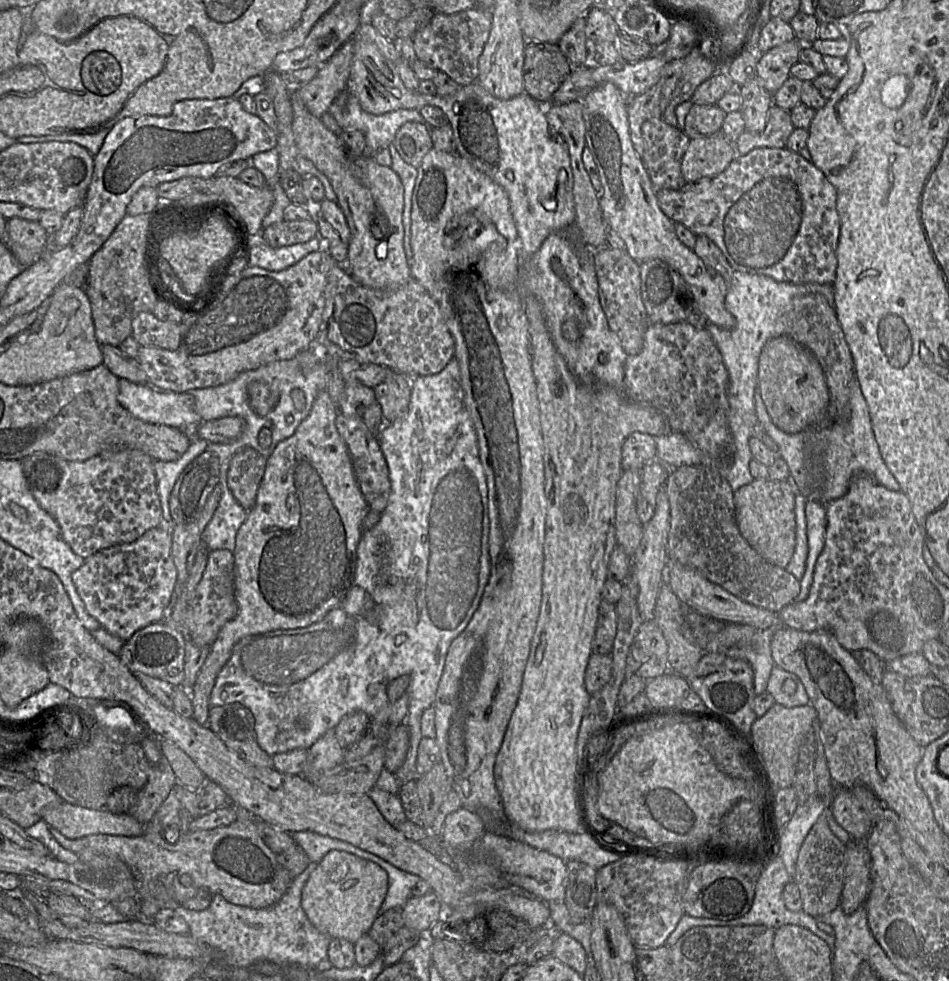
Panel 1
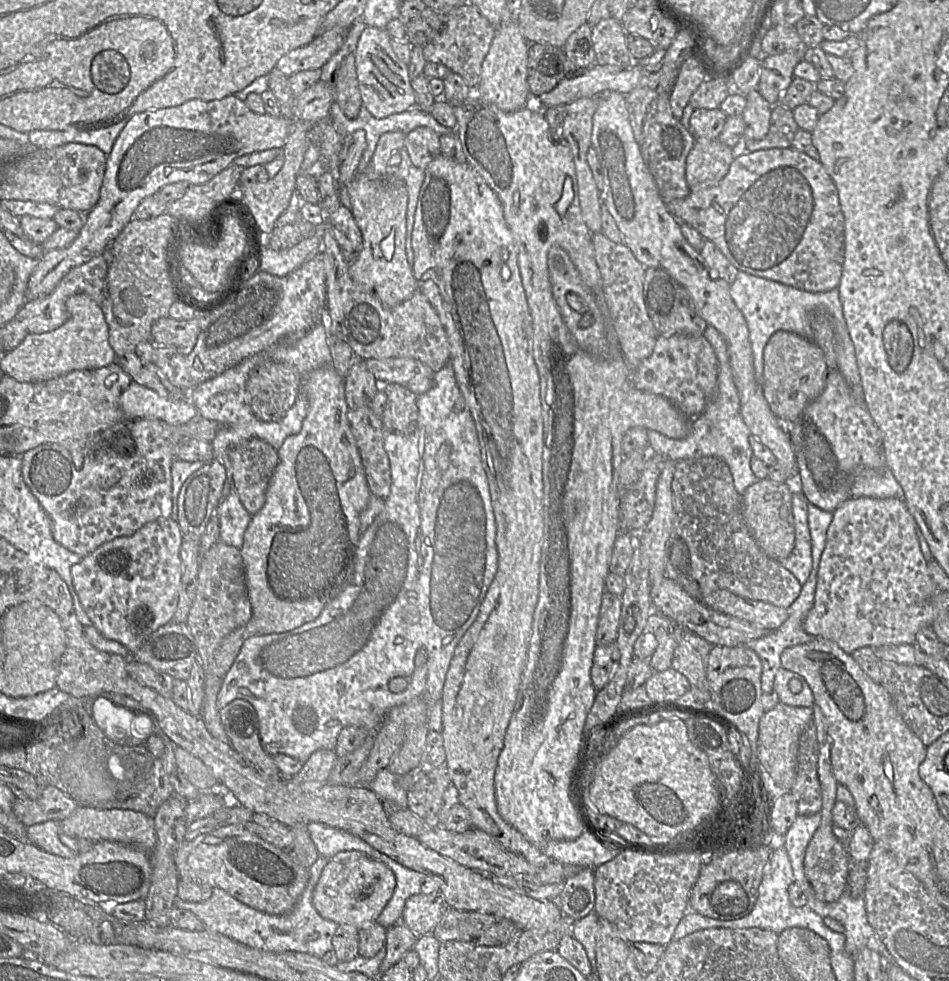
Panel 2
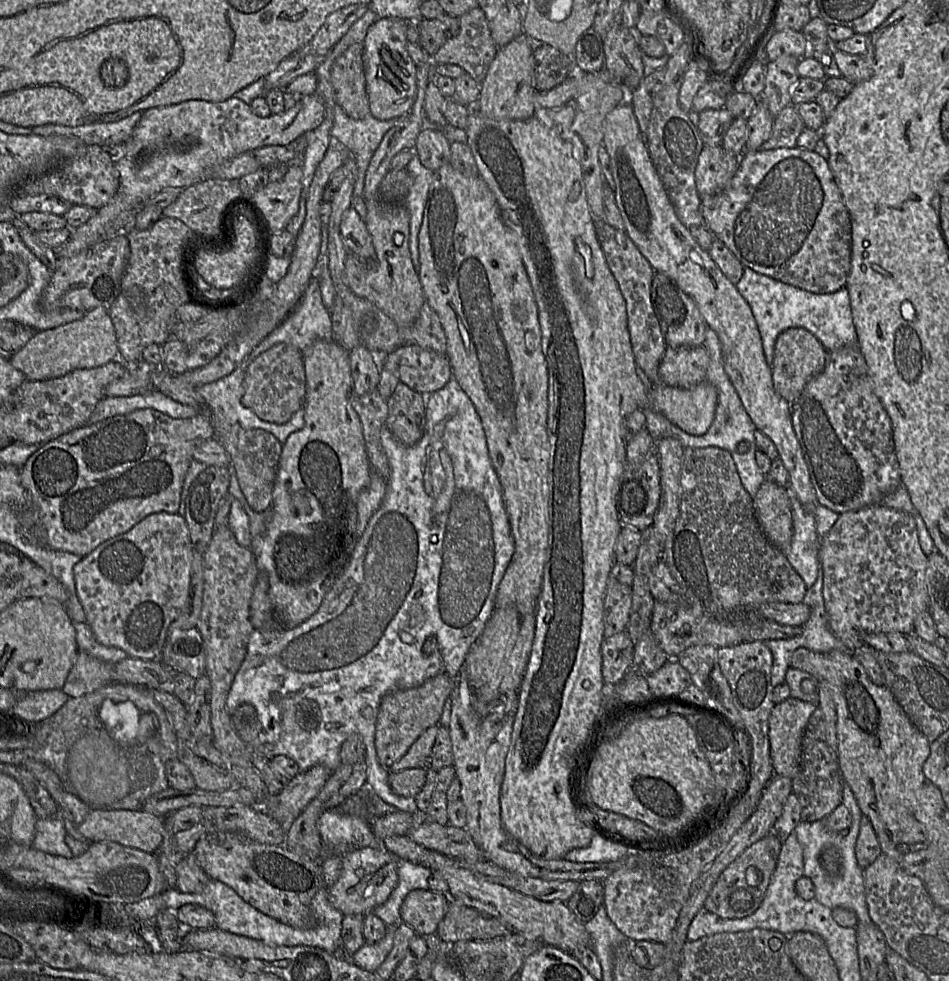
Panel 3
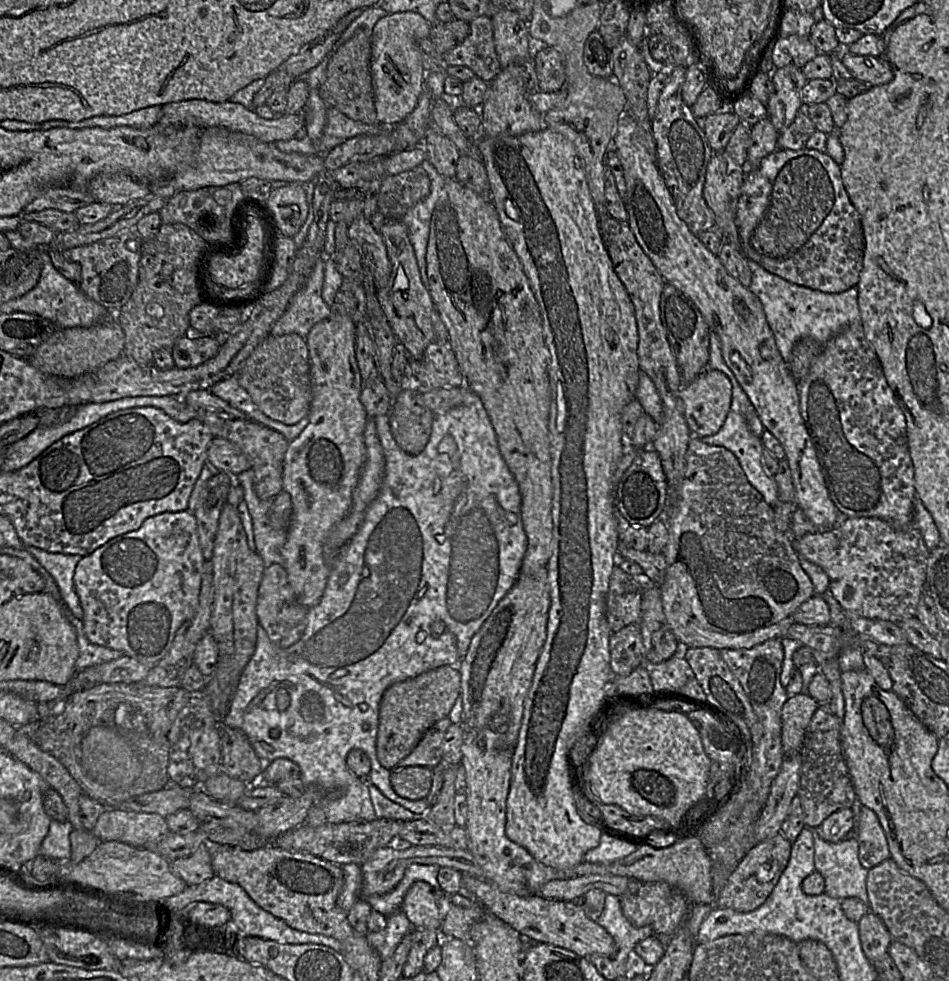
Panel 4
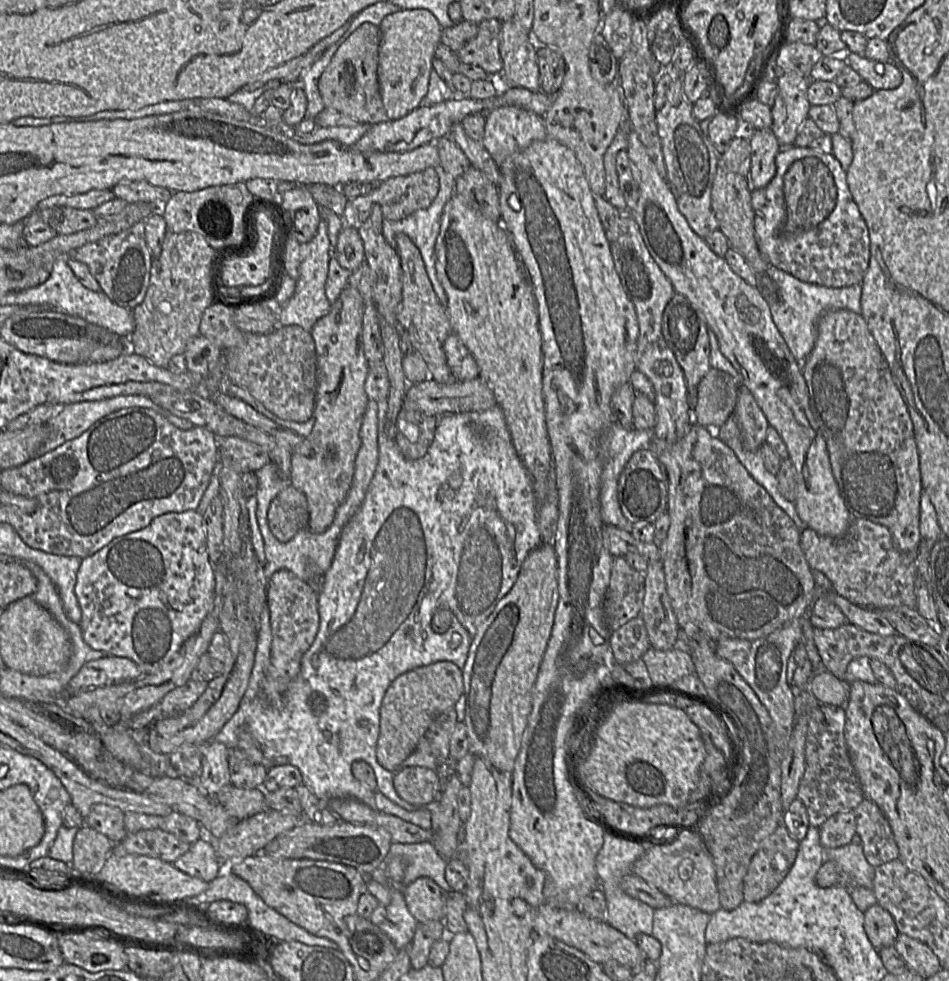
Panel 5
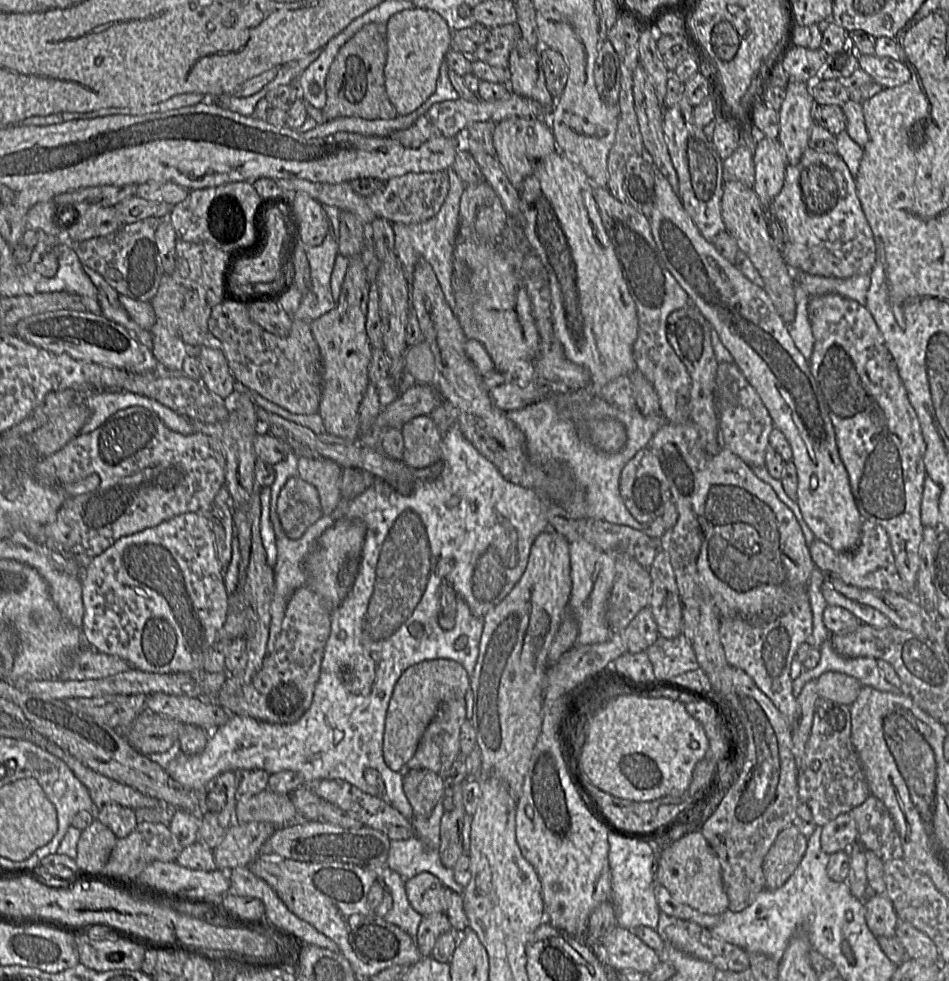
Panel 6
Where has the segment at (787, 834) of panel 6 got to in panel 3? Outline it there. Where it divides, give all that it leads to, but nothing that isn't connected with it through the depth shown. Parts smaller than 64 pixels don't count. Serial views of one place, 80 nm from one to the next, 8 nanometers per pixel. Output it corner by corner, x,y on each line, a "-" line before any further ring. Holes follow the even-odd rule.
773,833
749,846
721,873
704,902
703,910
726,919
741,919
753,914
763,901
781,847
782,840

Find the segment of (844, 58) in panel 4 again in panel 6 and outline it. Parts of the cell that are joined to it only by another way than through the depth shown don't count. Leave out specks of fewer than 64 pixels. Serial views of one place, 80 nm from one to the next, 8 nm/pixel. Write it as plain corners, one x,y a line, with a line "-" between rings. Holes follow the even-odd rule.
861,54
858,60
860,68
884,88
900,86
911,78
908,66
894,58

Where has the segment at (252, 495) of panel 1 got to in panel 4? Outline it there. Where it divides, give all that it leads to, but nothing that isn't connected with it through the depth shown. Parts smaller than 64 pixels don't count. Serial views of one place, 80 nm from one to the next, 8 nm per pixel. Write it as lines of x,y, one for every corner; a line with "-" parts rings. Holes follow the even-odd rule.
194,409
195,418
207,426
214,437
224,438
235,443
250,461
253,471
253,489
260,500
274,498
282,491
284,457
289,441
279,432
249,419
226,417
203,409

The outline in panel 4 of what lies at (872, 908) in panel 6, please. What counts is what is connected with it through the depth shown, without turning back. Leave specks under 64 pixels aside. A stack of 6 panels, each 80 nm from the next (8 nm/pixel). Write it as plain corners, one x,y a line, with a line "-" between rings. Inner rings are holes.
872,911
859,920
858,927
863,952
874,964
888,952
893,938
882,919

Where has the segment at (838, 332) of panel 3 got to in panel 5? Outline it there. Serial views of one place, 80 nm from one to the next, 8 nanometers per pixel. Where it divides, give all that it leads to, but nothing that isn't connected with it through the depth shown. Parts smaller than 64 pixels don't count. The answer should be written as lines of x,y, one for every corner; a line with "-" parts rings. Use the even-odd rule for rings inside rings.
774,266
768,267
767,274
775,282
778,290
777,301
769,304
773,322
798,363
805,362
812,352
817,337
817,323
824,313
841,309
861,313
861,283
830,288
803,282

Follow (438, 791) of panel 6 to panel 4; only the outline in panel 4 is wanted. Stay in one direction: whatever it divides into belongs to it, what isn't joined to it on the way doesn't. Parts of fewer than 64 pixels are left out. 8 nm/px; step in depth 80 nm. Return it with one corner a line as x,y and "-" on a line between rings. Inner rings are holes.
408,766
393,771
390,782
400,797
408,800
425,799
432,785
432,770
424,766

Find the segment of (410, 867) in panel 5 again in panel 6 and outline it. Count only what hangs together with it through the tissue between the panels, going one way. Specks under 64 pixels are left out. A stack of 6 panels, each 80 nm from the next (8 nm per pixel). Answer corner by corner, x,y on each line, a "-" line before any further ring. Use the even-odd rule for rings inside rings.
416,834
406,840
392,840
386,867
399,873
405,880
421,872
429,872
435,875
442,882
444,887
463,895
464,887
454,880
453,870
442,863
439,851
427,848

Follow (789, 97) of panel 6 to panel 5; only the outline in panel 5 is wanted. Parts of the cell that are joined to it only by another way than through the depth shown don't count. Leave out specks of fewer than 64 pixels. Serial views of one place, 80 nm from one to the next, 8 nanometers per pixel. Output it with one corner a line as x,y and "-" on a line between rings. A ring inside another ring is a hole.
781,71
777,80
779,88
771,107
774,135
783,147
794,146
798,129
808,117
811,104
807,98
810,79
793,71

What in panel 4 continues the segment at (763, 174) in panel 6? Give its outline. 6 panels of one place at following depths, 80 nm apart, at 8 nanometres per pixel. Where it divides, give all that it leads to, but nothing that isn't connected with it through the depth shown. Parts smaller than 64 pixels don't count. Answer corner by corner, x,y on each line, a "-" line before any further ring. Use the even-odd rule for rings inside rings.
765,117
752,125
749,132
747,169
753,169
759,166
764,157
778,149
779,132
775,129
769,117

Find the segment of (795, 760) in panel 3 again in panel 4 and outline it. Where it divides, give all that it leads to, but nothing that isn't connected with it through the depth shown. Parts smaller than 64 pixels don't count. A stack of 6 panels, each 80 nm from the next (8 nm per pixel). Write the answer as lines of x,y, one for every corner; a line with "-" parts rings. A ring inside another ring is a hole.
798,693
787,699
781,711
781,740
785,755
800,752
806,728
818,707
810,695

